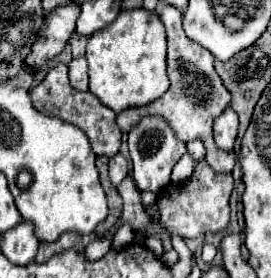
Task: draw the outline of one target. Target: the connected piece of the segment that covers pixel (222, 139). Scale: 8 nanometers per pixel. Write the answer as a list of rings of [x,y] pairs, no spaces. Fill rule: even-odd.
[[[226,109],[216,121],[214,121],[214,141],[218,143],[220,149],[232,151],[234,141],[236,141],[236,131],[238,131],[238,115],[234,109]]]

